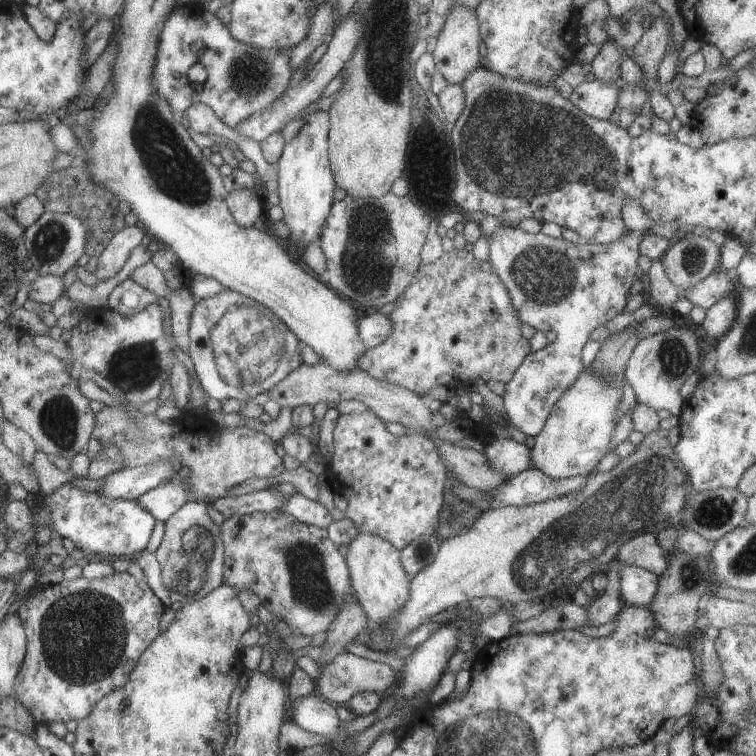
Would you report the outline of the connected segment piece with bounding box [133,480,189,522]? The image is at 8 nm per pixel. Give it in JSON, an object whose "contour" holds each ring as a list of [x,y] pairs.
{"contour":[[[171,482],[159,484],[151,490],[147,490],[133,500],[143,510],[147,510],[155,520],[167,520],[175,510],[179,510],[189,494],[189,486],[183,482]]]}

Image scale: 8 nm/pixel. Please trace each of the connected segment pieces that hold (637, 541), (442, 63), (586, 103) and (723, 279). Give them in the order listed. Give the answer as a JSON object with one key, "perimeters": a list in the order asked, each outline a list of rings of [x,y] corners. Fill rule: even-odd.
{"perimeters":[[[[654,533],[638,534],[619,546],[616,559],[622,565],[644,568],[659,577],[667,568],[667,555],[657,544]]],[[[453,4],[449,14],[445,16],[443,28],[436,36],[436,44],[431,54],[437,72],[445,77],[448,84],[460,85],[462,80],[465,80],[467,72],[482,64],[482,59],[477,53],[482,41],[478,26],[475,10],[469,10],[463,4]]],[[[589,80],[579,83],[572,88],[568,100],[576,106],[583,114],[591,118],[607,120],[611,116],[619,87],[623,82],[601,82],[601,80]]],[[[717,269],[681,295],[693,306],[700,306],[703,310],[707,310],[723,296],[731,296],[734,293],[732,280],[723,270]]]]}

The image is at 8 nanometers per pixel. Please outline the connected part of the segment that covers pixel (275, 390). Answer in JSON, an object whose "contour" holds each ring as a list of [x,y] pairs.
{"contour":[[[321,360],[313,365],[305,365],[301,363],[299,368],[292,370],[285,375],[271,390],[267,392],[270,399],[279,404],[280,408],[287,406],[288,408],[295,408],[299,405],[315,406],[318,402],[335,402],[342,400],[356,400],[362,402],[369,411],[371,411],[379,420],[384,423],[397,423],[410,431],[415,431],[426,435],[430,432],[435,432],[435,426],[431,422],[431,412],[424,404],[424,398],[420,398],[418,394],[407,390],[402,386],[383,382],[371,378],[365,374],[361,369],[355,370],[333,370],[331,366],[327,366]]]}

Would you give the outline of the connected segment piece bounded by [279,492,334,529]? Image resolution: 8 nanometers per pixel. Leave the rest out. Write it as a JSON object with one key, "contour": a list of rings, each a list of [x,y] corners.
{"contour":[[[299,492],[289,495],[289,498],[281,504],[279,512],[291,515],[303,524],[315,525],[323,529],[334,521],[323,502],[309,500]]]}

